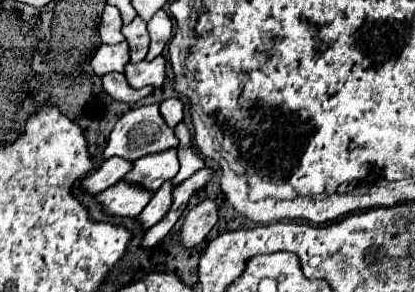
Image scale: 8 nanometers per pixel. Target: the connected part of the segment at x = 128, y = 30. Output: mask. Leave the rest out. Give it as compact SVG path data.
M136 16L128 26L122 26L122 34L130 46L130 62L136 64L140 60L144 60L146 52L148 52L148 30L146 30L146 22Z

